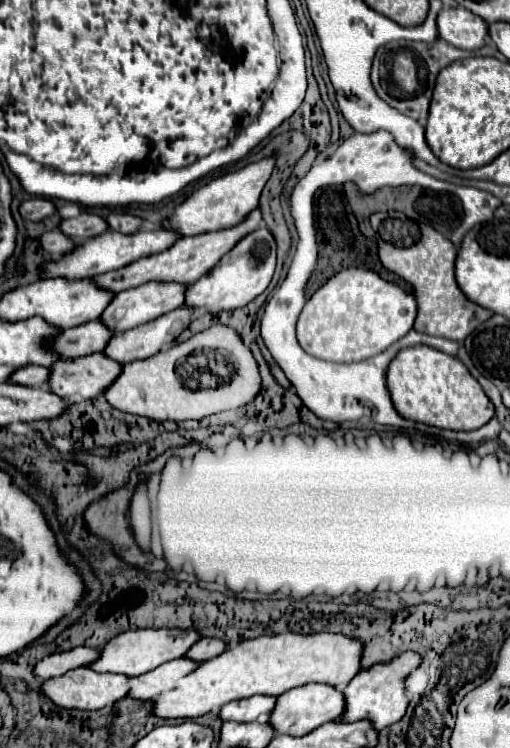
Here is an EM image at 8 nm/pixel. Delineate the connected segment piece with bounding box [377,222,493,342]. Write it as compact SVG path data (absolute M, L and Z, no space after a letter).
M423 222L423 228L419 226L419 240L411 246L395 246L385 240L379 242L379 260L381 264L407 280L417 298L417 318L415 318L415 330L429 334L429 336L441 336L449 340L465 340L485 318L491 318L493 312L481 308L479 304L473 304L457 286L455 282L455 256L457 248L449 238L439 234L433 226Z

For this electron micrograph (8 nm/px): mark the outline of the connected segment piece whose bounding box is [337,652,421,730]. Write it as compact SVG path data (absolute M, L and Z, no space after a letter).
M403 652L389 664L377 664L369 670L361 670L349 686L343 690L345 696L345 712L339 722L357 722L357 720L369 720L375 730L383 730L395 722L399 722L405 716L407 710L407 698L405 698L405 686L403 680L421 664L421 658L415 652Z

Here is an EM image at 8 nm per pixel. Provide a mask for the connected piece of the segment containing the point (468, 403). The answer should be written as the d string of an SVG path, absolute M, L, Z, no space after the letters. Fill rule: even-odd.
M429 346L401 350L387 368L387 388L395 410L413 422L469 432L481 428L493 418L493 404L459 358L447 356Z

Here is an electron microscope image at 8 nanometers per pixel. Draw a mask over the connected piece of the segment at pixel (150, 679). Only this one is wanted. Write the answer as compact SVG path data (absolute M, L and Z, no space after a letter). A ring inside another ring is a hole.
M177 658L173 662L165 662L157 670L151 670L141 676L133 676L129 680L129 698L137 700L153 700L161 690L167 690L173 686L179 678L189 674L189 670L195 670L199 664L189 662L187 658Z

